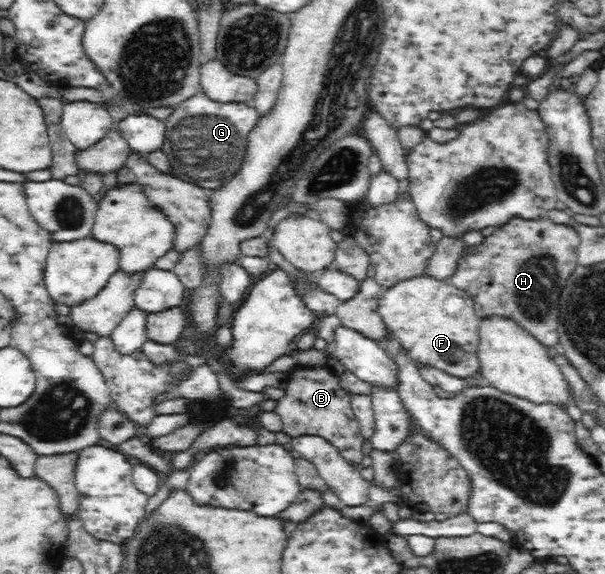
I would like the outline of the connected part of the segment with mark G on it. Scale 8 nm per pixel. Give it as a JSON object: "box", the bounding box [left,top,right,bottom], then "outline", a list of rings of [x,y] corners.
{"box":[162,91,260,191],"outline":[[[203,91],[196,93],[190,98],[191,99],[183,101],[181,104],[175,106],[175,111],[173,111],[173,113],[171,113],[171,115],[169,115],[169,117],[164,121],[166,131],[162,151],[169,160],[169,166],[171,166],[171,173],[173,175],[177,176],[183,181],[198,185],[203,189],[213,191],[222,185],[225,185],[227,183],[227,177],[231,177],[231,173],[238,171],[239,161],[243,161],[243,145],[247,145],[247,135],[249,131],[251,131],[251,129],[257,125],[257,121],[260,117],[258,116],[257,111],[251,106],[251,104],[248,103],[216,103],[215,101],[209,100]]]}

